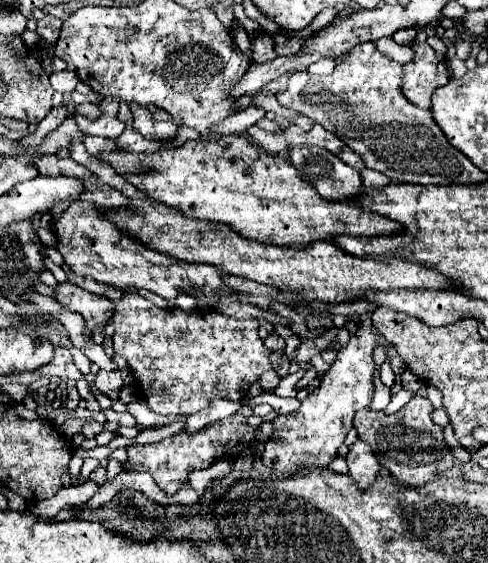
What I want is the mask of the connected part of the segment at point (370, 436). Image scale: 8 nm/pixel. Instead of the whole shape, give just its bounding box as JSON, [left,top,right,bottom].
[355,397,455,487]

